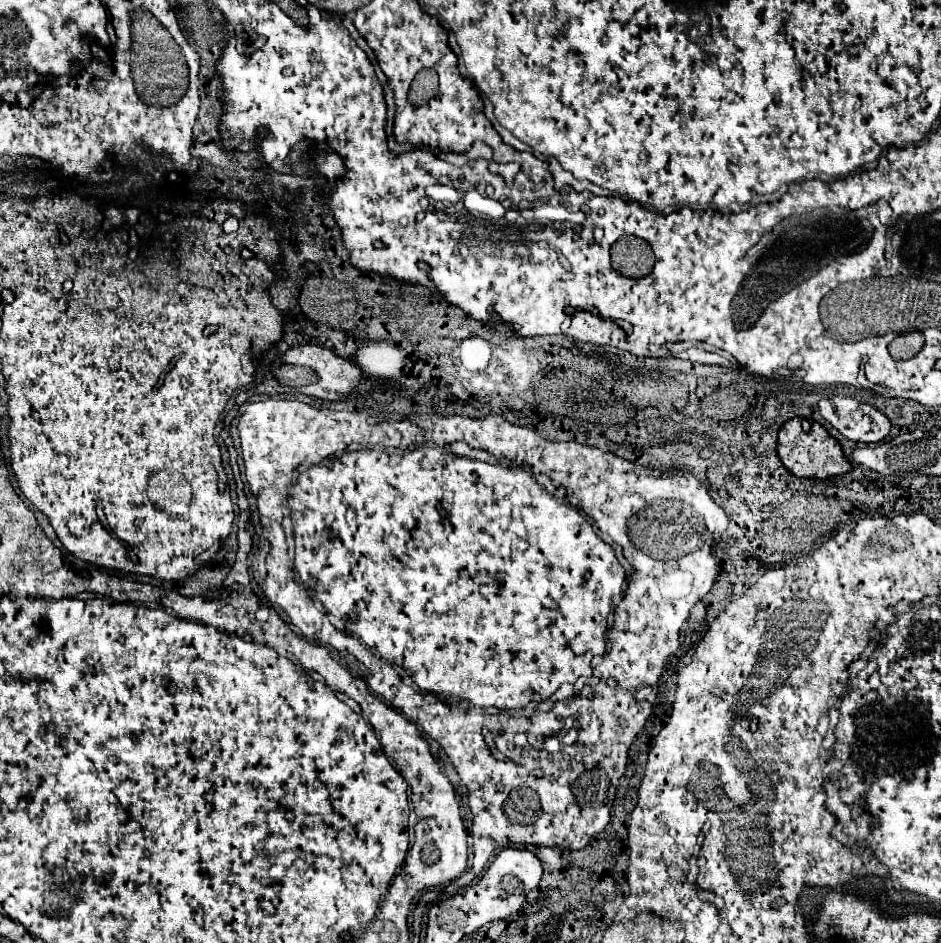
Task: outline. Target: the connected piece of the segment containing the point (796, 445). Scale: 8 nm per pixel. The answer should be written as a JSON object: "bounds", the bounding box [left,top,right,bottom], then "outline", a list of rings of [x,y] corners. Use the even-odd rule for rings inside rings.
{"bounds":[777,418,851,480],"outline":[[[791,418],[781,426],[779,438],[777,438],[777,454],[783,462],[783,466],[799,478],[825,480],[825,478],[833,478],[839,474],[847,474],[851,470],[851,462],[843,456],[841,444],[829,432],[827,432],[827,440],[817,436],[817,432],[813,432],[813,430],[809,434],[803,434],[801,418]]]}

